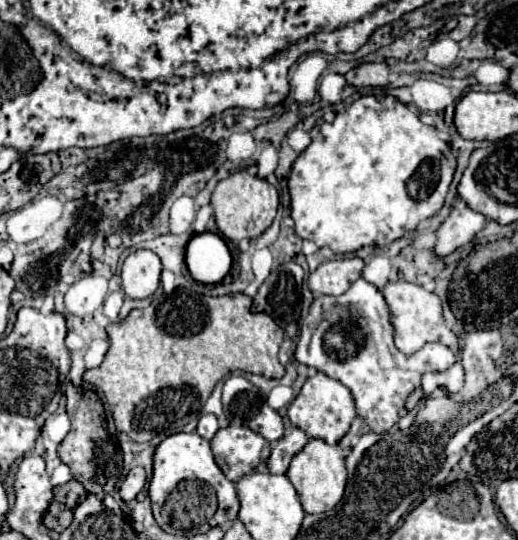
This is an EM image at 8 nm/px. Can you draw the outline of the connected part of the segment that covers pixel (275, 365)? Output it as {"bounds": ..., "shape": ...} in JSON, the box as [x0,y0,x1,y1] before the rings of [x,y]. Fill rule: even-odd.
{"bounds":[84,290,284,442],"shape":[[[174,290],[172,294],[166,294],[162,300],[156,298],[156,300],[152,300],[152,304],[146,310],[132,310],[124,320],[106,326],[106,332],[108,332],[108,338],[110,338],[110,348],[106,352],[106,358],[104,358],[104,362],[98,368],[88,370],[84,374],[84,380],[94,384],[98,390],[104,392],[104,398],[106,398],[106,402],[110,406],[110,412],[112,412],[114,422],[116,422],[116,428],[120,432],[126,432],[134,442],[148,442],[150,438],[154,438],[156,434],[162,434],[162,432],[164,434],[174,434],[174,428],[182,428],[184,424],[188,424],[192,420],[192,414],[202,410],[202,406],[204,406],[206,398],[212,394],[214,386],[222,378],[226,378],[230,372],[244,370],[244,372],[260,374],[264,378],[282,378],[284,376],[284,366],[278,362],[278,350],[280,350],[280,344],[282,344],[282,338],[284,338],[284,330],[268,314],[262,314],[262,312],[254,314],[254,312],[250,312],[250,306],[252,306],[252,298],[246,296],[246,294],[204,296],[204,298],[200,298],[198,294],[188,292],[188,290]]]}

